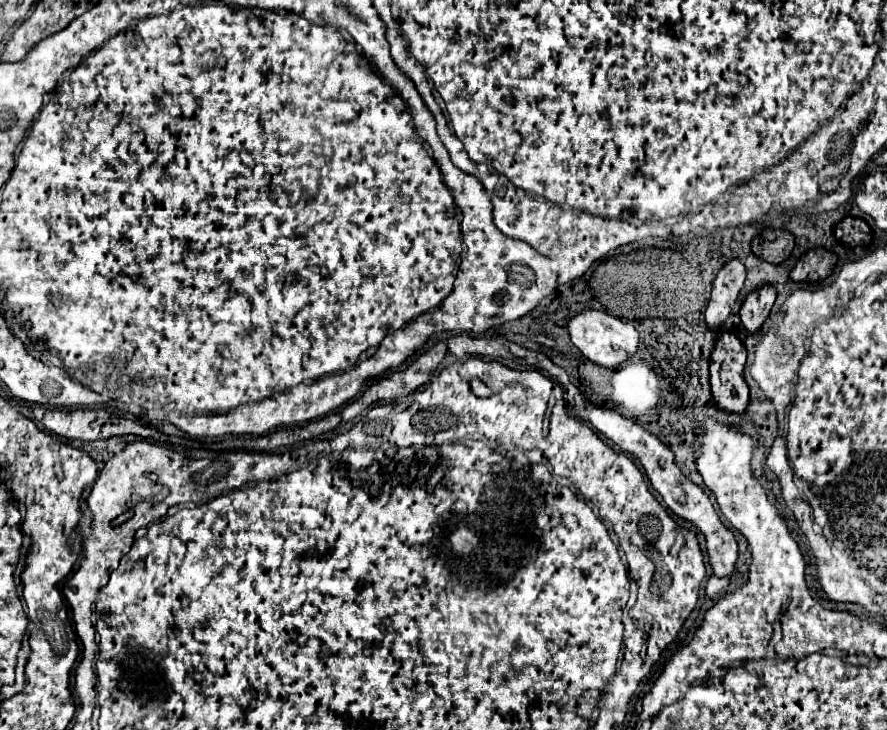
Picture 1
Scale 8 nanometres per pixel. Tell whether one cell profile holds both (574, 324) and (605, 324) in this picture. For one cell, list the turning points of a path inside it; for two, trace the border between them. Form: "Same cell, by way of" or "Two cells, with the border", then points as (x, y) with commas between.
Same cell, by way of (604, 319)

